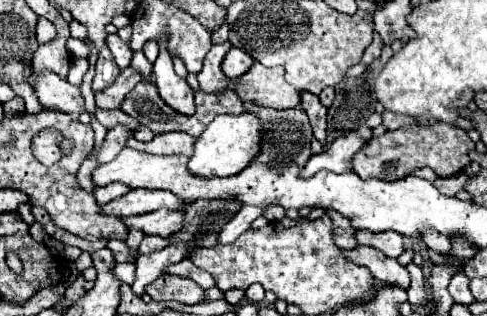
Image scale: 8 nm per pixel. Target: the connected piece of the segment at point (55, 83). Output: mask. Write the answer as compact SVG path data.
M44 71L36 79L34 73L30 73L26 81L34 81L34 93L42 107L64 111L66 115L70 115L72 121L80 121L80 115L84 113L84 97L78 87L70 85L66 79L60 79L56 73L50 71Z

